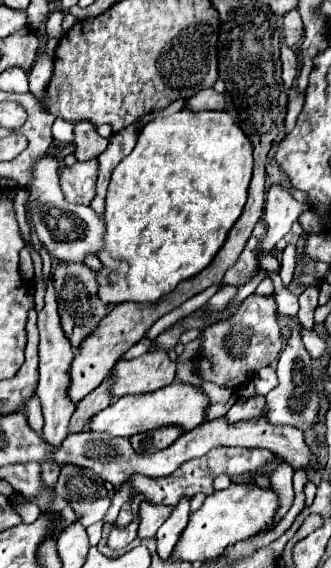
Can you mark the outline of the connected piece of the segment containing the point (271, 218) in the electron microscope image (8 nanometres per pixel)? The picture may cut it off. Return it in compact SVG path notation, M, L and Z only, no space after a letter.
M272 183L266 189L264 221L268 225L268 231L264 235L262 251L260 253L268 253L270 249L274 249L274 245L290 231L290 227L298 219L298 215L302 211L308 211L310 209L311 205L306 202L300 203L300 201L296 201L284 185Z

